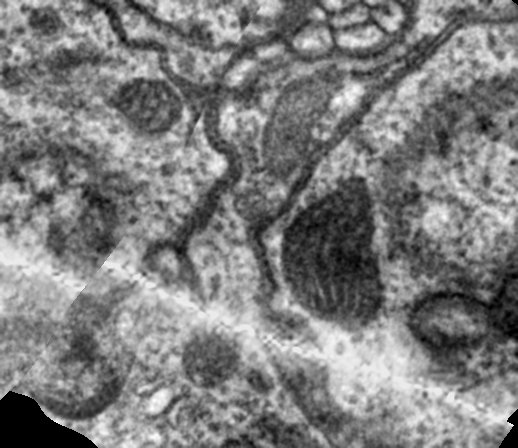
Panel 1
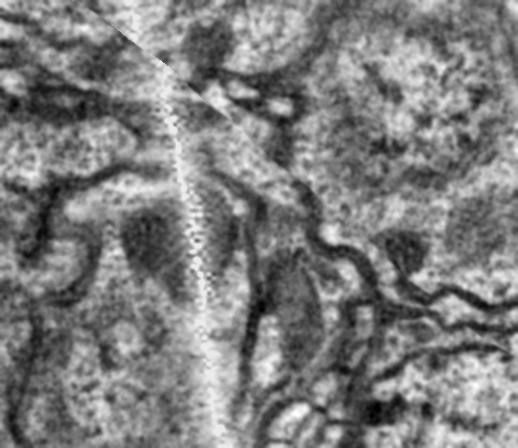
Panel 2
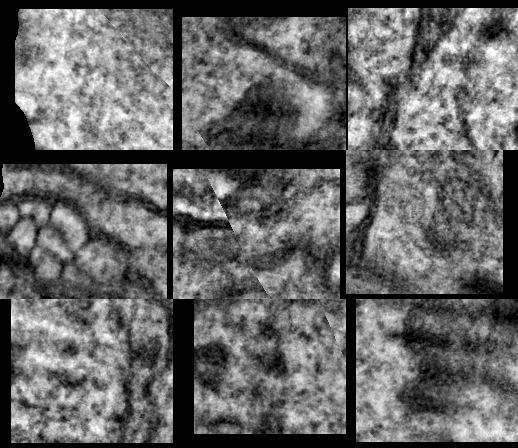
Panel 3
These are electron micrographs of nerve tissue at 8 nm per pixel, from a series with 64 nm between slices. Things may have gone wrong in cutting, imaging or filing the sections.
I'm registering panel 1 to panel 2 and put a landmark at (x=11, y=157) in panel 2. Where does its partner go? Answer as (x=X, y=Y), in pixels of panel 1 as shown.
(x=436, y=439)

